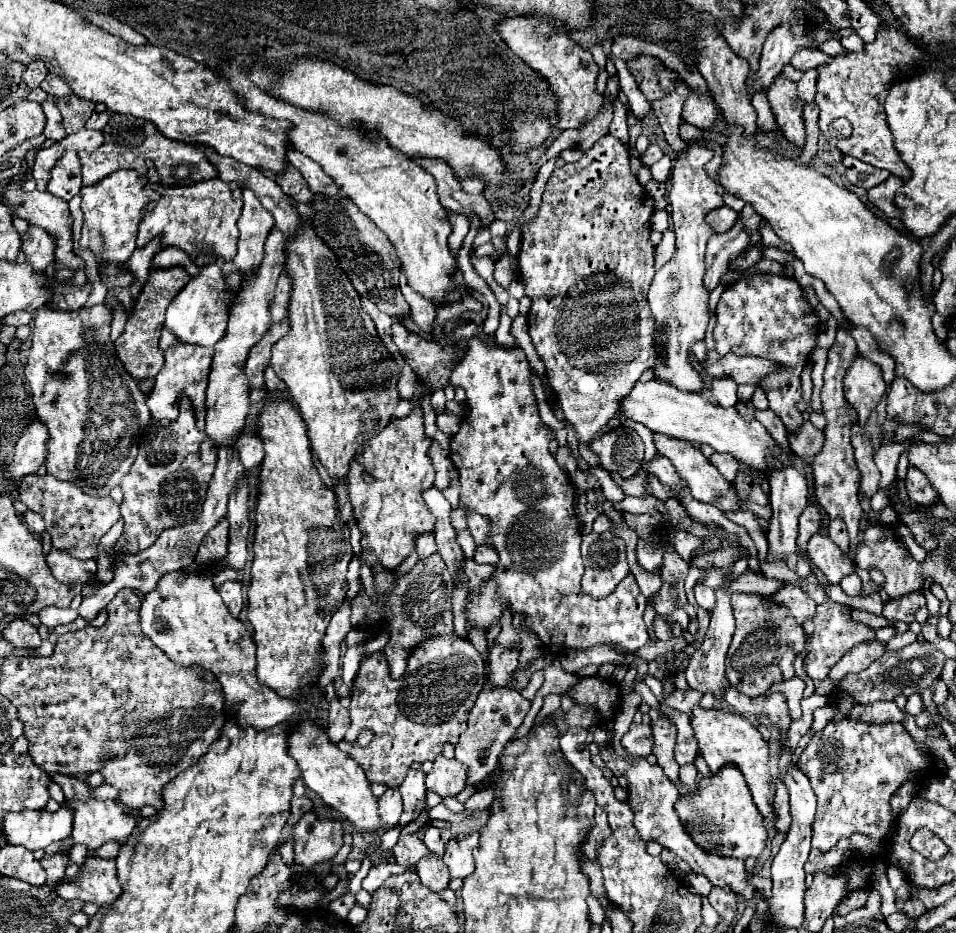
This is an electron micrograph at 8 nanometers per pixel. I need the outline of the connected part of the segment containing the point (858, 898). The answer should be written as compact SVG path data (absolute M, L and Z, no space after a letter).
M860 890L860 892L850 892L850 894L838 904L838 908L836 908L834 914L844 916L844 914L856 910L856 908L862 908L864 904L866 904L866 892L864 892L864 890Z

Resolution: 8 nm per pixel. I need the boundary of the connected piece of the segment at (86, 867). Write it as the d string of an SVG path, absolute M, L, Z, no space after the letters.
M88 856L74 878L64 878L54 892L66 898L78 898L82 902L94 902L98 906L112 904L122 888L116 878L116 866L110 858Z

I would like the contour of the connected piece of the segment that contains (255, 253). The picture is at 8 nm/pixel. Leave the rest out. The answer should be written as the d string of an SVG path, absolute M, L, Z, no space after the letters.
M242 184L240 188L244 196L244 208L238 220L240 238L238 238L238 254L234 258L234 264L244 274L248 274L248 272L254 272L256 266L262 262L264 240L270 228L274 226L274 218L248 186Z

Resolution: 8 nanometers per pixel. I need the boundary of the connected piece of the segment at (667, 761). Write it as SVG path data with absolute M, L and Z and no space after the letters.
M658 718L652 726L652 736L654 736L654 756L658 758L658 766L664 768L664 774L672 784L676 784L682 792L686 790L684 784L678 780L678 764L674 760L674 744L676 744L676 726L668 718Z

